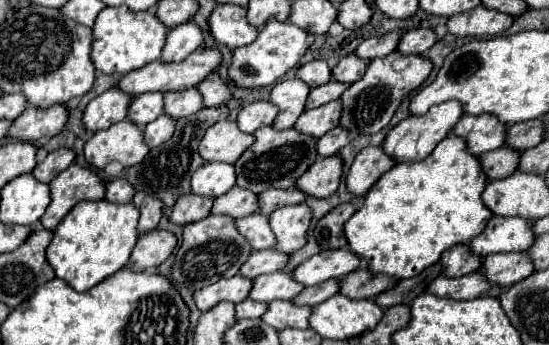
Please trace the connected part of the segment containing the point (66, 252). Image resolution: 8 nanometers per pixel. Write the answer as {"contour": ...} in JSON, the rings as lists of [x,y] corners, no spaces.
{"contour":[[[79,201],[63,219],[61,225],[57,225],[53,233],[53,241],[47,247],[47,261],[55,269],[55,275],[63,281],[67,281],[75,291],[89,291],[91,287],[99,285],[109,275],[123,269],[129,261],[129,255],[137,243],[137,219],[139,209],[133,203],[109,203],[109,201]]]}

